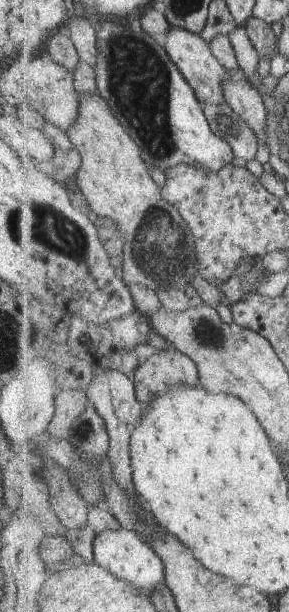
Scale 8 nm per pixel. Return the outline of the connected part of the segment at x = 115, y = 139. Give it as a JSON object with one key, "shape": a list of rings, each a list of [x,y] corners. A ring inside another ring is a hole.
{"shape":[[[94,92],[81,94],[80,99],[82,103],[80,103],[79,114],[68,130],[68,137],[74,141],[73,144],[79,149],[82,158],[80,169],[78,169],[78,185],[91,209],[99,216],[116,220],[119,230],[127,239],[123,253],[123,267],[120,271],[125,283],[129,287],[134,284],[147,285],[158,291],[162,286],[154,281],[152,275],[142,271],[142,267],[138,265],[134,257],[132,243],[146,215],[154,211],[156,205],[166,203],[162,188],[152,179],[150,167],[143,158],[139,143],[136,143],[126,128],[114,117],[104,96]]]}

